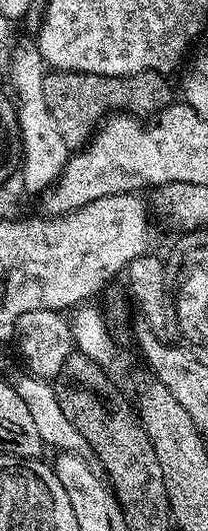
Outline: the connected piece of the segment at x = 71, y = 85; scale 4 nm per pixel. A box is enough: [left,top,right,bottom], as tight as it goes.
[43,70,170,148]

